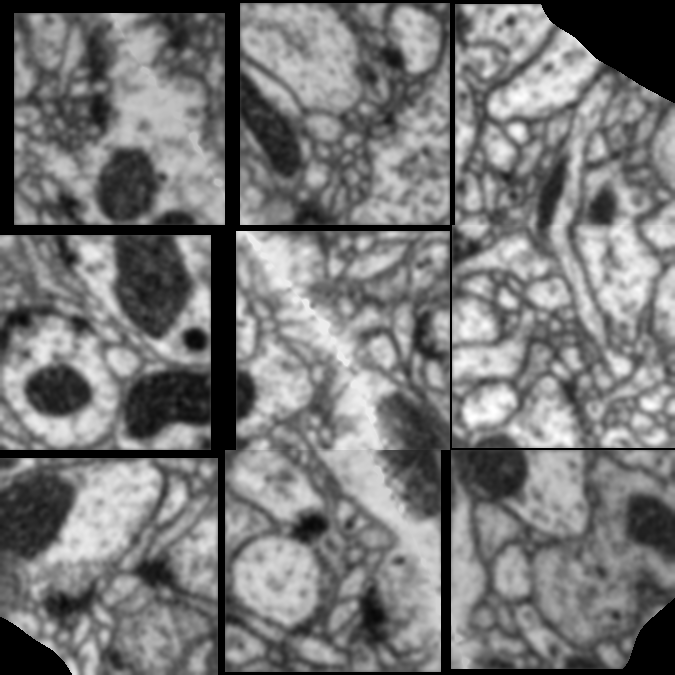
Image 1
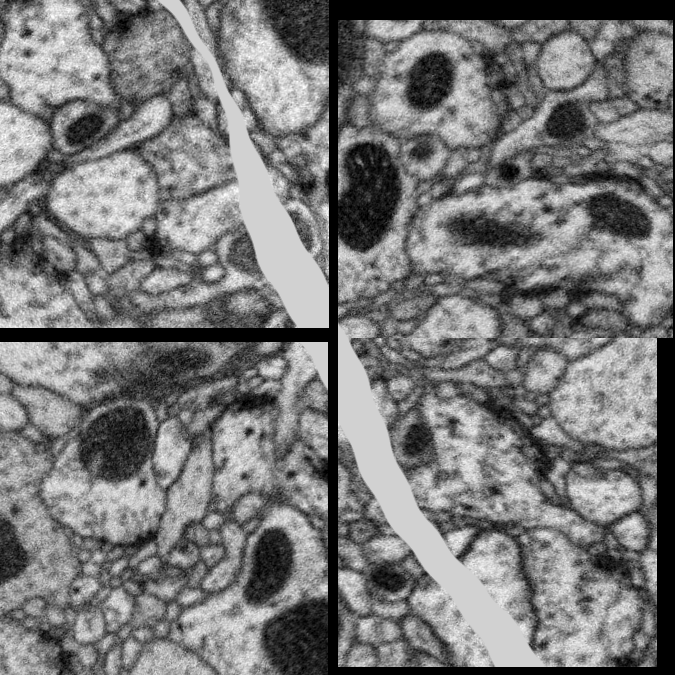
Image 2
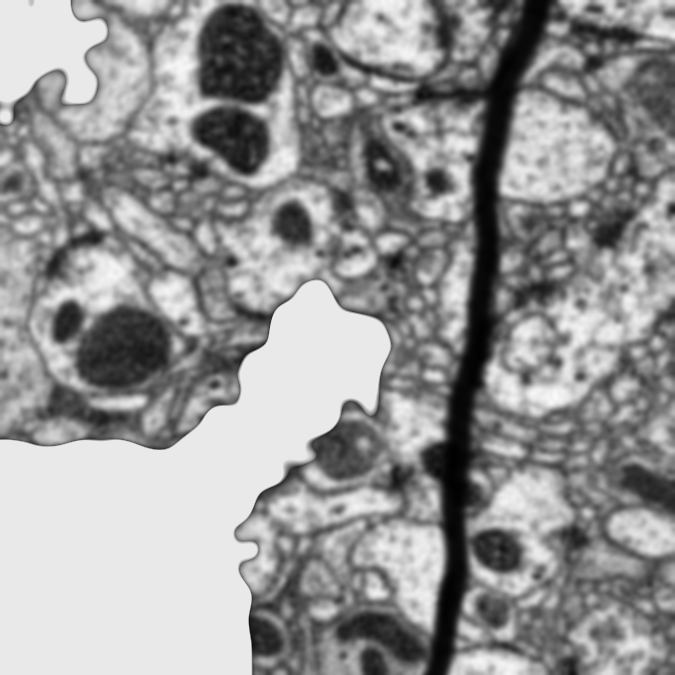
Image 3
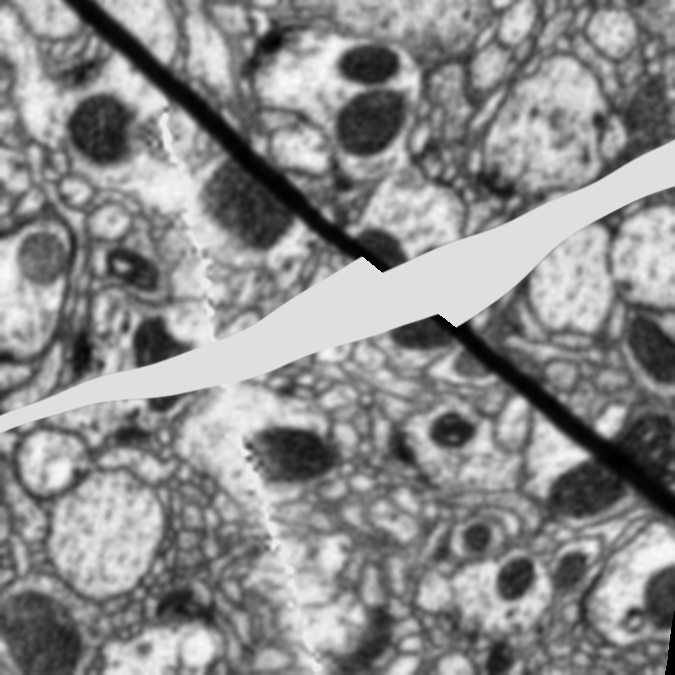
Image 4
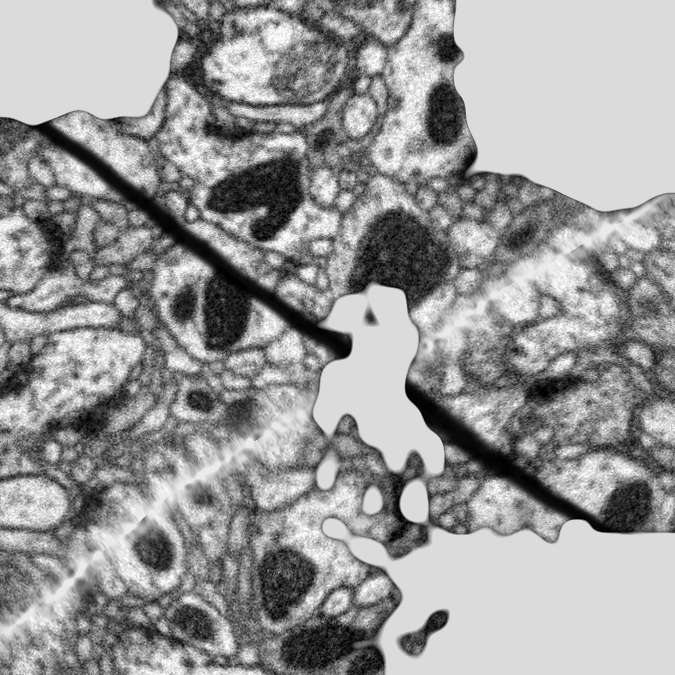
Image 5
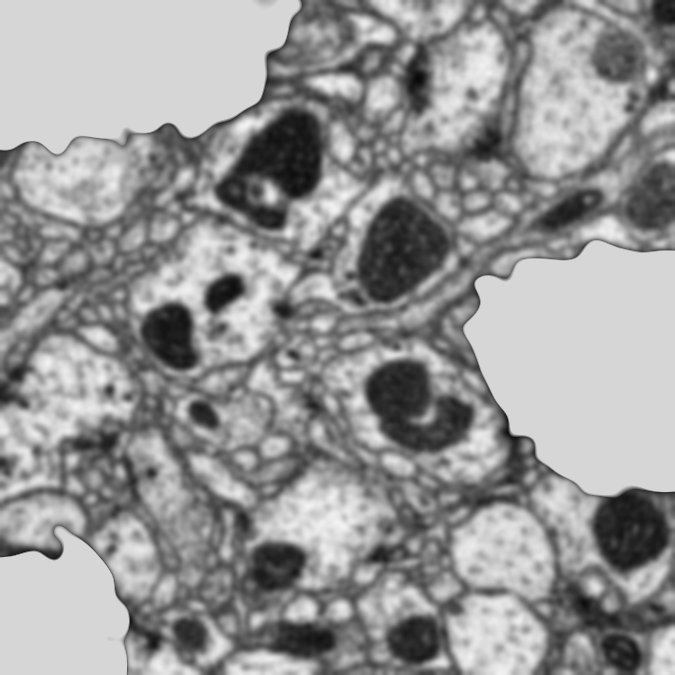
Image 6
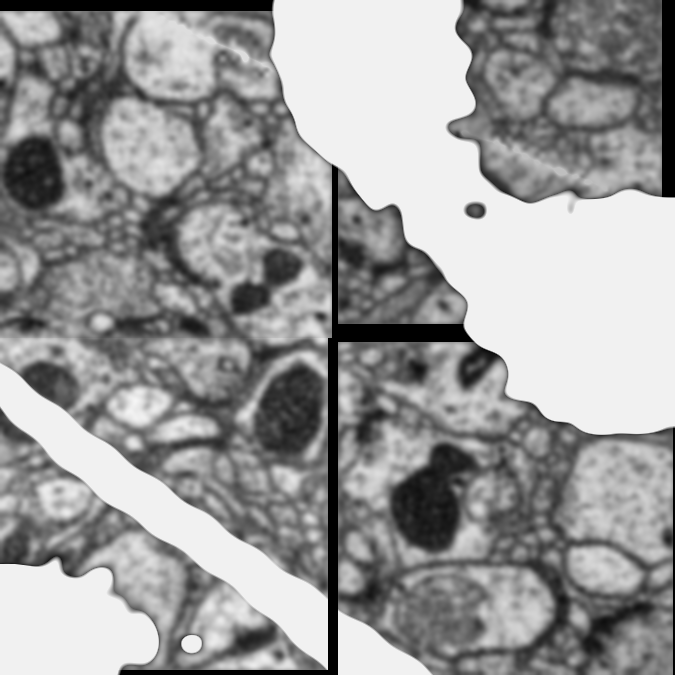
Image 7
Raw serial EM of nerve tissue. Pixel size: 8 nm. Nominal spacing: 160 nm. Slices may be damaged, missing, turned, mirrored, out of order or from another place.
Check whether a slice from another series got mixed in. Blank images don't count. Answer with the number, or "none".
none

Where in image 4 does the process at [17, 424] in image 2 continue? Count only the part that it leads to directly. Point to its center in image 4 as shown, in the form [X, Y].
[513, 26]

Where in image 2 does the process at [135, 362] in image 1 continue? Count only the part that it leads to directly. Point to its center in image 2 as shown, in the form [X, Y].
[426, 156]

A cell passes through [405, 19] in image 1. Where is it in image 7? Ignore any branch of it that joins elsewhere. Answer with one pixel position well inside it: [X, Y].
[598, 568]

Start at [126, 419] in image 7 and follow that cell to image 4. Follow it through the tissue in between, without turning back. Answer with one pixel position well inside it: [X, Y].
[301, 146]

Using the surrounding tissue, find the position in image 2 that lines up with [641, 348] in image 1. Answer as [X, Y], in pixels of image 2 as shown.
[150, 630]

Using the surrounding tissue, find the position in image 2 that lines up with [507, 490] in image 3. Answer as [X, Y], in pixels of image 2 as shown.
[463, 135]

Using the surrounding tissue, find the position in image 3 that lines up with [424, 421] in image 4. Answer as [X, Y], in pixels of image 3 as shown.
[435, 434]

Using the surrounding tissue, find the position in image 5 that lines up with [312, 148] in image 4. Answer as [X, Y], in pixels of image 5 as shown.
[515, 315]

